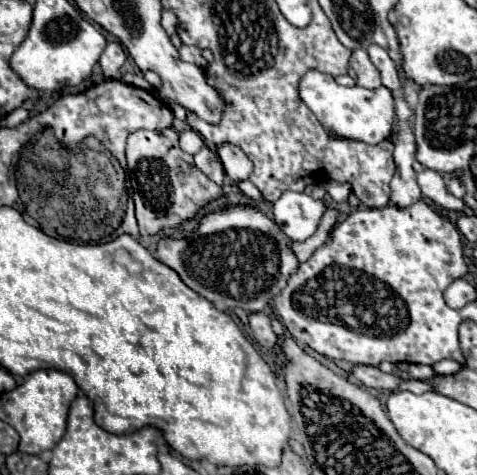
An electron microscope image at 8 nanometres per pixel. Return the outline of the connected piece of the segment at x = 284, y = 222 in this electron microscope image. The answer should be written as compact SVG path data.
M285 192L273 204L273 220L293 242L303 242L313 236L323 212L325 204L303 192Z

